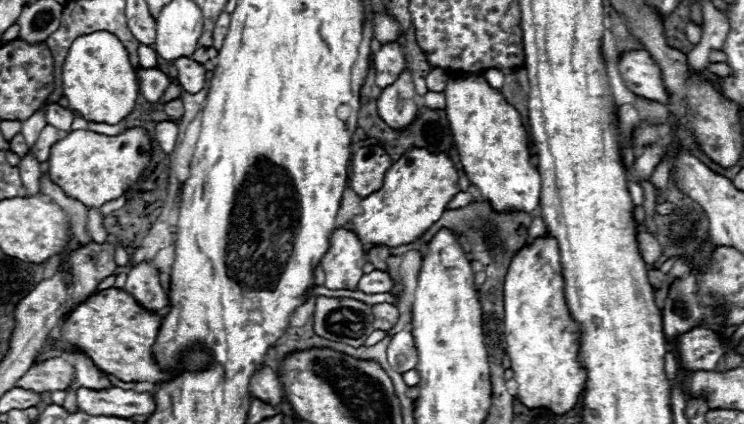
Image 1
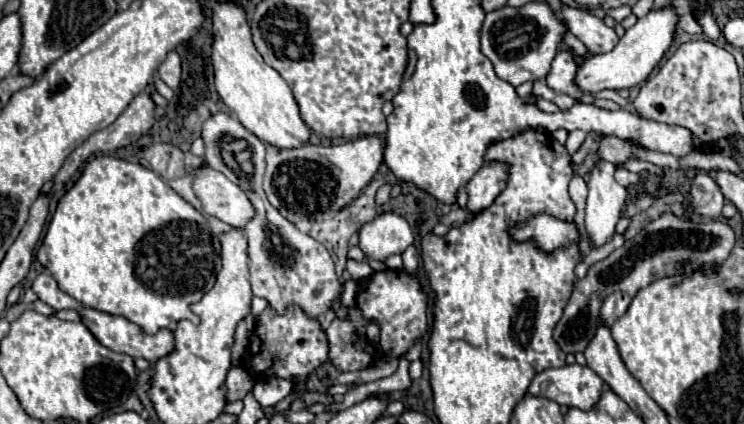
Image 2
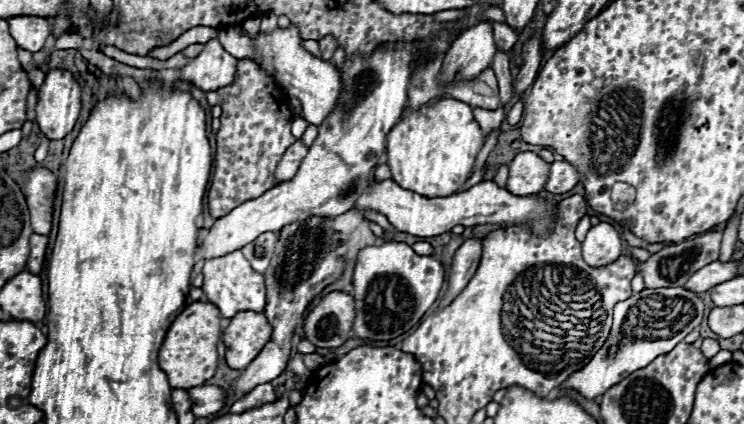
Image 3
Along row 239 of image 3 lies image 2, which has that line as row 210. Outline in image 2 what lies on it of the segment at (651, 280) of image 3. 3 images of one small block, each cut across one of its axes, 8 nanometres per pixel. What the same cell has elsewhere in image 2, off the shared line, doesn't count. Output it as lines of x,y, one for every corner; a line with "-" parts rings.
698,172
692,190
688,196
688,212
696,216
708,216
708,218
718,218
724,208
724,194
720,186
716,186
716,180
708,176
706,172

